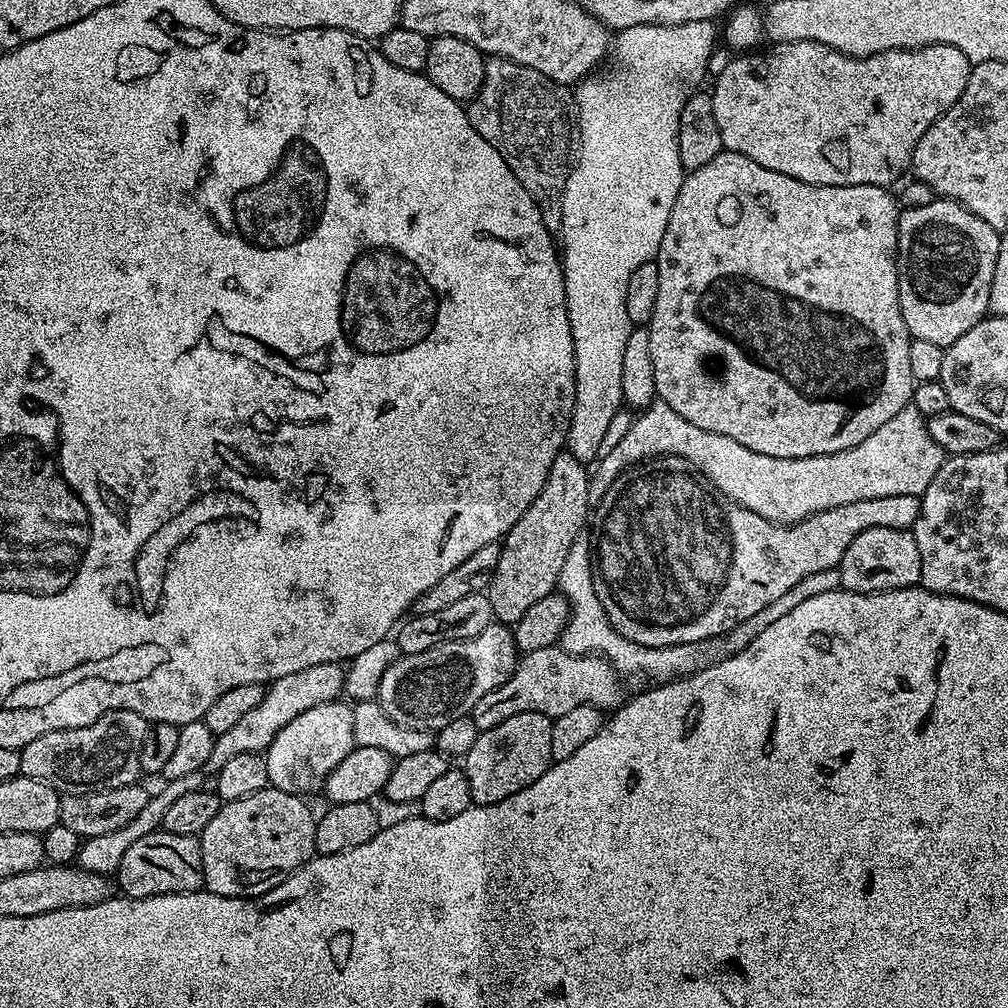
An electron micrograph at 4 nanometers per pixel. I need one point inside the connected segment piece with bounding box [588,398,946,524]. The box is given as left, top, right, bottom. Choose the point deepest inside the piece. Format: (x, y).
(900, 457)

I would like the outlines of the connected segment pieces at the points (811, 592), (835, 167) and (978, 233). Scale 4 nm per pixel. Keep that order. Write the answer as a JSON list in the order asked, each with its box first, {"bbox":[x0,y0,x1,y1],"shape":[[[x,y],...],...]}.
[{"bbox":[558,535,840,685],"shape":[[[580,535],[570,542],[570,551],[566,554],[566,563],[562,566],[562,574],[558,581],[558,591],[568,601],[570,609],[568,624],[560,633],[559,647],[575,656],[603,656],[621,677],[637,676],[640,680],[648,680],[653,685],[667,684],[670,680],[681,680],[683,676],[692,676],[696,672],[706,670],[734,654],[738,650],[746,650],[750,642],[762,634],[766,627],[778,622],[785,614],[790,614],[795,606],[806,602],[815,595],[837,591],[840,588],[840,571],[831,568],[821,573],[810,574],[809,577],[798,582],[793,589],[782,594],[777,601],[766,606],[765,610],[758,610],[753,617],[748,618],[738,626],[734,626],[722,636],[706,638],[698,642],[686,642],[674,646],[642,646],[638,642],[630,642],[630,638],[622,638],[614,626],[610,626],[610,618],[606,618],[606,610],[602,610],[602,602],[598,602],[598,593],[594,591],[592,577],[592,545],[593,541],[587,535]]]},{"bbox":[710,42,972,188],"shape":[[[779,42],[771,45],[769,52],[753,51],[751,54],[736,54],[729,59],[726,70],[715,77],[716,85],[710,88],[712,105],[714,106],[714,122],[718,122],[718,130],[722,134],[725,149],[738,154],[746,154],[746,158],[754,158],[762,166],[770,170],[778,170],[790,178],[798,178],[802,182],[821,184],[822,186],[850,186],[851,184],[873,184],[879,188],[892,186],[903,172],[909,171],[914,146],[918,146],[918,138],[930,130],[930,126],[942,116],[966,90],[966,82],[972,73],[972,65],[958,50],[949,44],[927,44],[924,48],[891,48],[879,52],[876,56],[847,56],[822,42]]]},{"bbox":[898,198,1001,348],"shape":[[[937,198],[930,206],[906,208],[900,213],[898,226],[898,294],[902,318],[908,327],[908,335],[914,340],[934,342],[949,348],[966,330],[970,330],[989,315],[990,282],[994,282],[994,266],[998,262],[1001,233],[995,232],[978,214],[970,214],[962,205],[952,200]]]}]

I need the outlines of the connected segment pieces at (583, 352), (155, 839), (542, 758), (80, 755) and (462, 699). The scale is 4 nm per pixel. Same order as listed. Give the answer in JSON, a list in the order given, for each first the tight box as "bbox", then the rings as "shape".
[{"bbox":[558,20,718,466],"shape":[[[711,20],[672,27],[643,24],[619,29],[610,48],[612,69],[589,74],[574,88],[576,115],[580,118],[578,155],[562,194],[558,240],[562,245],[566,310],[570,318],[576,367],[574,410],[568,427],[566,450],[586,466],[597,459],[601,439],[614,414],[618,414],[624,404],[622,358],[626,351],[626,338],[630,338],[634,327],[626,314],[630,274],[643,263],[655,261],[656,252],[662,246],[662,234],[666,234],[670,210],[674,210],[678,190],[686,175],[678,158],[678,122],[682,106],[699,85],[696,83],[709,75],[708,62],[717,46],[718,28]]]},{"bbox":[114,830,204,900],"shape":[[[157,830],[138,838],[130,850],[122,857],[122,862],[114,873],[115,883],[125,897],[130,900],[168,896],[171,892],[199,892],[204,888],[204,871],[200,841],[195,836],[170,834]]]},{"bbox":[462,712,553,804],"shape":[[[523,712],[477,735],[474,746],[462,757],[462,771],[466,774],[466,782],[470,782],[473,804],[502,802],[502,798],[510,798],[510,794],[518,794],[518,790],[530,786],[530,782],[548,769],[553,763],[550,754],[552,722],[553,717],[541,712]]]},{"bbox":[20,710,149,794],"shape":[[[110,710],[90,722],[90,726],[47,732],[20,749],[20,775],[46,782],[61,794],[101,792],[114,786],[135,784],[142,776],[140,755],[149,727],[149,721],[130,710]]]},{"bbox":[378,622,518,730],"shape":[[[493,622],[469,640],[455,640],[422,654],[401,655],[380,679],[378,701],[388,718],[402,727],[435,730],[459,716],[469,715],[478,698],[502,686],[518,663],[518,649],[513,629]]]}]

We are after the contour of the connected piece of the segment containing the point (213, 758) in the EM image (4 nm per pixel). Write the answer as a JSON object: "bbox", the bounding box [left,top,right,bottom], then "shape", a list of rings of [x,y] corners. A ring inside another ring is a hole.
{"bbox":[203,664,345,773],"shape":[[[319,664],[310,666],[310,670],[298,670],[298,674],[286,674],[286,678],[272,681],[264,689],[262,702],[258,702],[254,710],[249,710],[239,722],[230,726],[226,734],[216,737],[214,750],[210,750],[210,758],[206,758],[203,771],[216,773],[237,754],[267,753],[273,738],[278,734],[278,730],[282,730],[282,726],[290,726],[290,722],[294,722],[298,714],[310,710],[310,706],[331,704],[343,693],[344,674],[345,669],[340,664]]]}

